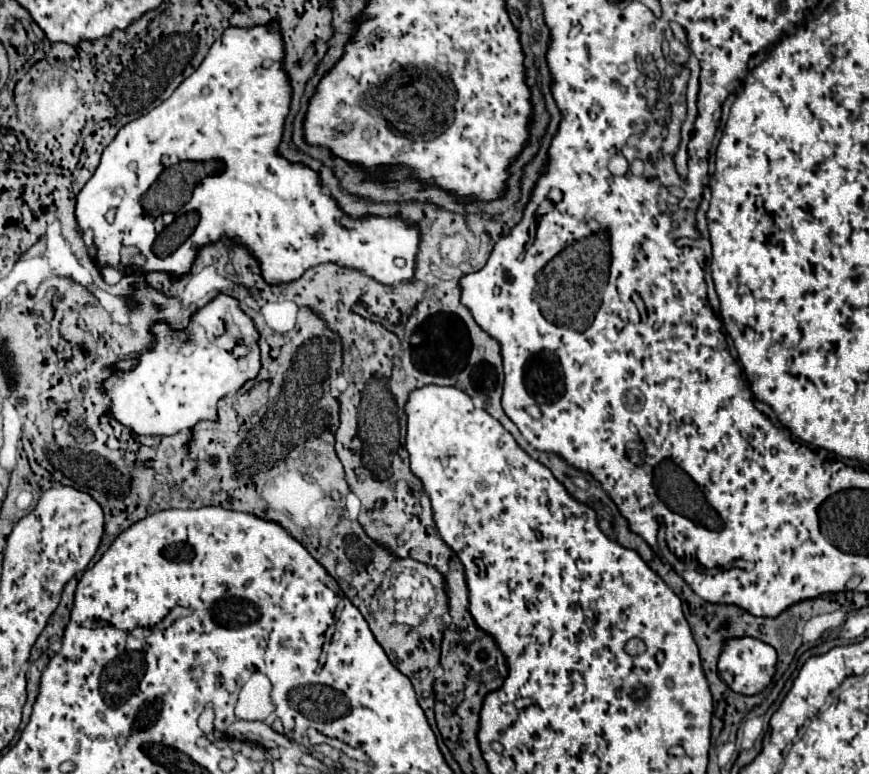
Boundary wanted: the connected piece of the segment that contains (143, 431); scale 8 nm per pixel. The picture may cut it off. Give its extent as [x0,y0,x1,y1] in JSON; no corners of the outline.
[106,295,260,435]

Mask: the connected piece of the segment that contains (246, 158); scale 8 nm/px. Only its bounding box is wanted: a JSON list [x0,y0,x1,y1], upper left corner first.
[76,23,418,285]

